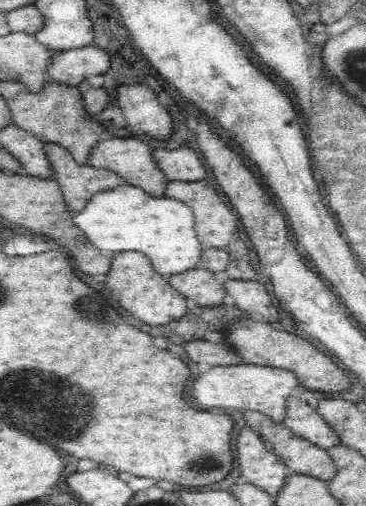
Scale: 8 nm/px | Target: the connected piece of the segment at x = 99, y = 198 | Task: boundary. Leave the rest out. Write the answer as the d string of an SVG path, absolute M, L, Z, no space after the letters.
M132 184L93 196L92 203L83 212L77 212L76 220L83 232L93 241L93 244L102 251L111 252L111 254L125 251L143 253L149 257L155 270L166 277L193 270L201 260L203 252L209 247L199 239L195 211L193 211L191 205L167 196L151 196L142 188Z

